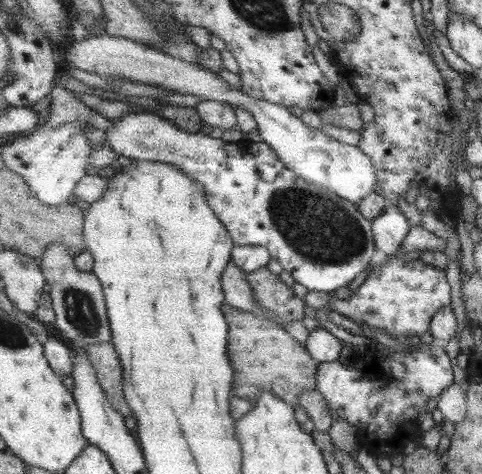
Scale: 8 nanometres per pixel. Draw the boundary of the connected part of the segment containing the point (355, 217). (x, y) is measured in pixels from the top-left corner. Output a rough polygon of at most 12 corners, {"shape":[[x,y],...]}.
{"shape":[[112,119],[105,145],[184,170],[236,246],[308,290],[370,267],[372,220],[263,141]]}

